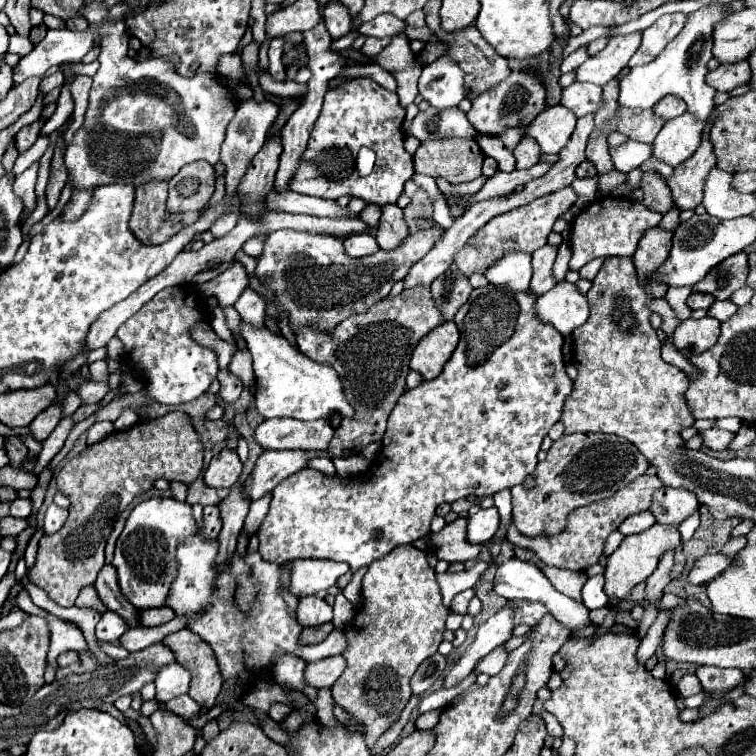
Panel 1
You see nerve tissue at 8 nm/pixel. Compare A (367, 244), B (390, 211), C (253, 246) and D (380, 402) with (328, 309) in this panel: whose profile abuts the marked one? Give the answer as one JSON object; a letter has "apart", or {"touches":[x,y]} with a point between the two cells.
{"A":{"touches":[354,256]},"B":{"touches":[397,247]},"C":{"touches":[262,246]},"D":{"touches":[341,321]}}

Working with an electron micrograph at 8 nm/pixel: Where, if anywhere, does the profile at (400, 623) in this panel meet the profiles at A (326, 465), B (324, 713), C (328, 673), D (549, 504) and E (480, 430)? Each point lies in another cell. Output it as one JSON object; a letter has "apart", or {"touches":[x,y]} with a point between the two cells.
{"A":"apart","B":{"touches":[333,696]},"C":{"touches":[343,670]},"D":"apart","E":{"touches":[390,552]}}

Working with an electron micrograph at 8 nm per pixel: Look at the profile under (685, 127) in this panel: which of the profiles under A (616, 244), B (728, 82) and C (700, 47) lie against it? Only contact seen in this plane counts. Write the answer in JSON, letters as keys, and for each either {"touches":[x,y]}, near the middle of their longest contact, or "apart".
{"A":"apart","B":"apart","C":{"touches":[697,118]}}

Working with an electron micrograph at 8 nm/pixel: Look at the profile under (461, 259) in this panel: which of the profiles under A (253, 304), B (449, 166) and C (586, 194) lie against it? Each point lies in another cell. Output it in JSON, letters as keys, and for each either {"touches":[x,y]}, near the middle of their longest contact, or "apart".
{"A":"apart","B":"apart","C":{"touches":[575,194]}}

